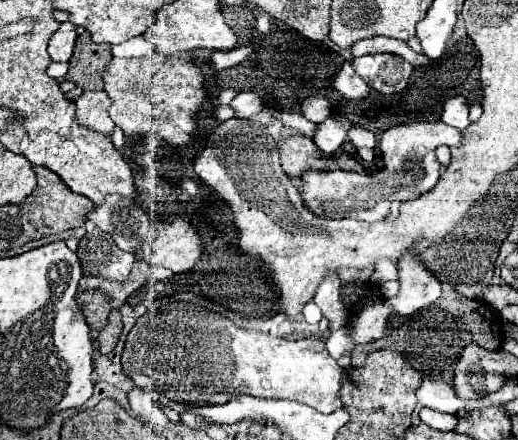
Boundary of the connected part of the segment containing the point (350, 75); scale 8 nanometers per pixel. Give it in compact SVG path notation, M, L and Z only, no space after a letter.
M346 60L340 68L340 72L336 72L332 86L346 98L364 98L368 96L372 90L368 88L368 84L356 74L354 66L350 60Z

